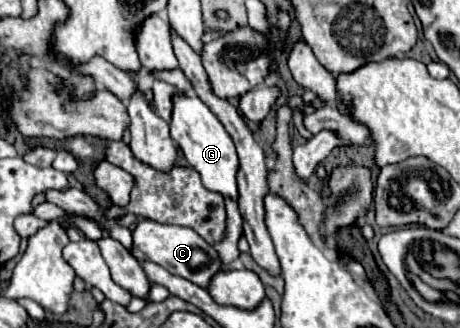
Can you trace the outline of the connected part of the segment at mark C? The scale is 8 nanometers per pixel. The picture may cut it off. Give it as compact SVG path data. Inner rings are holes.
M139 220L137 226L133 228L131 254L139 262L155 262L165 270L169 270L171 274L181 276L203 288L207 288L211 276L223 268L215 248L209 246L195 230L185 226L175 226L175 224L159 224L153 220Z

